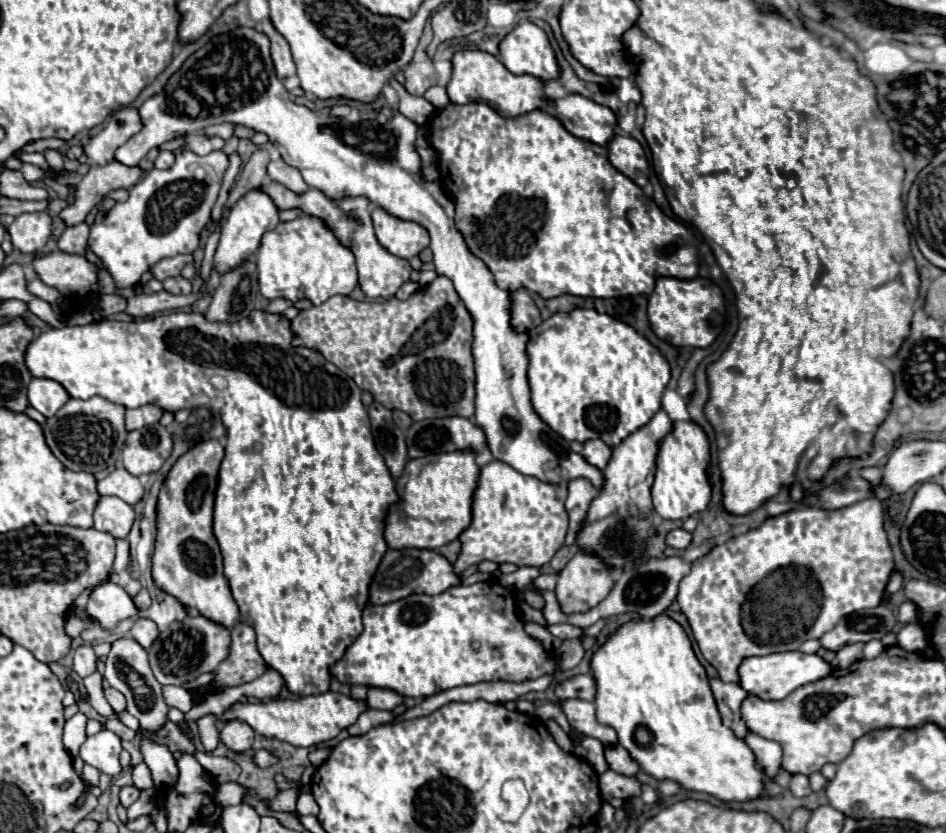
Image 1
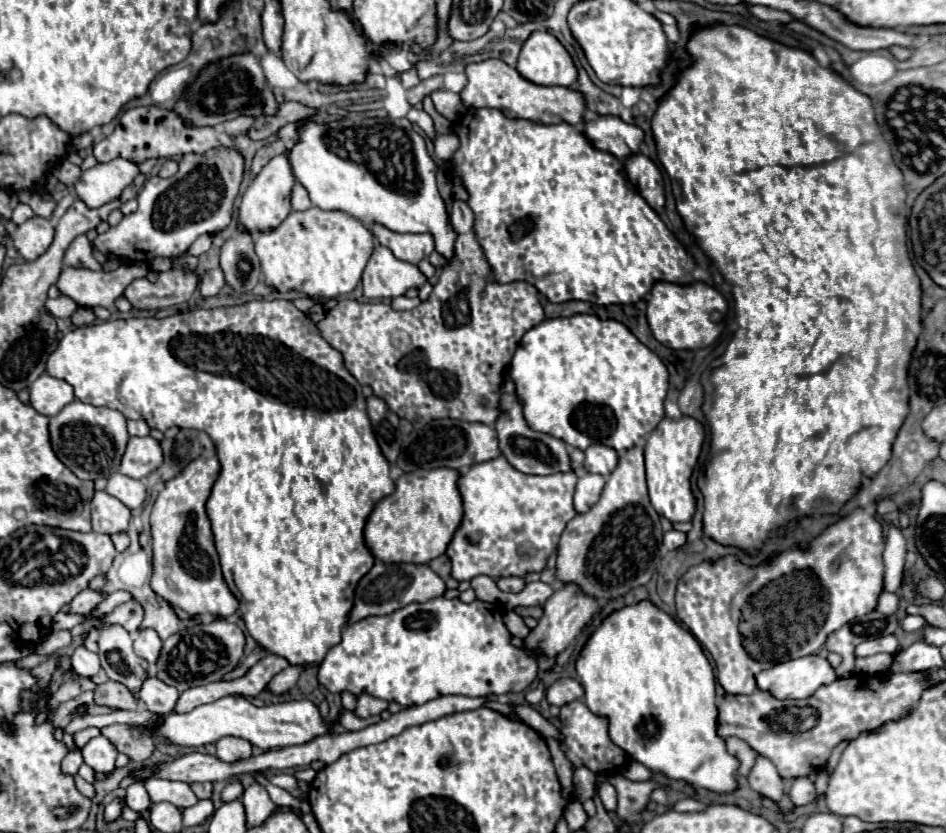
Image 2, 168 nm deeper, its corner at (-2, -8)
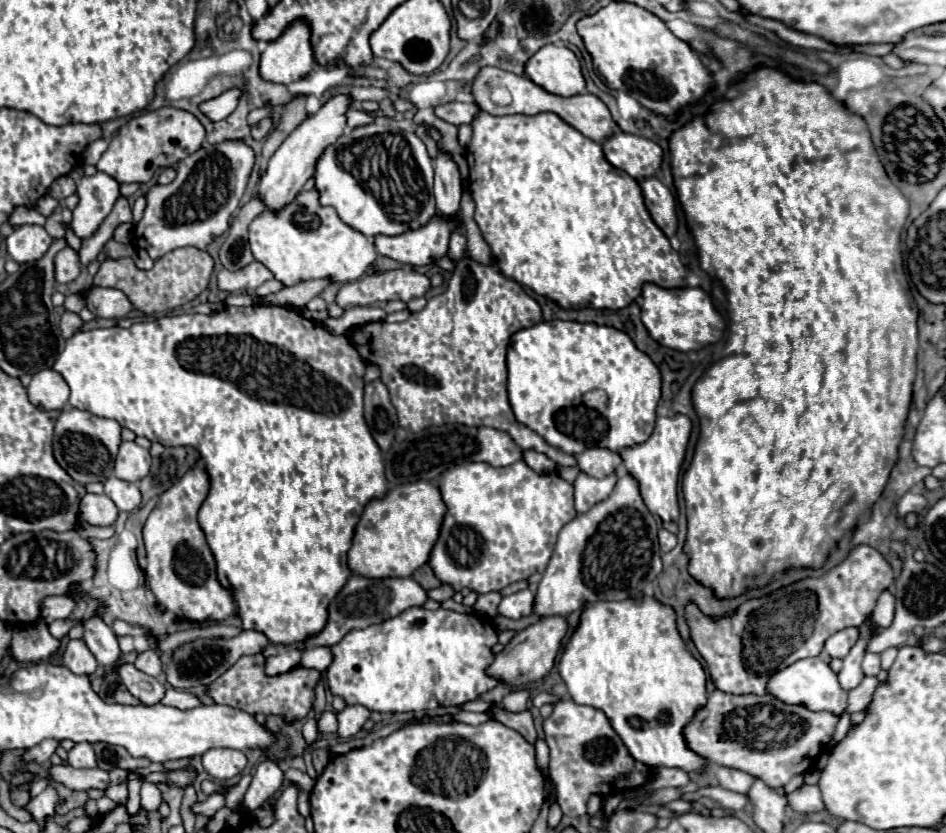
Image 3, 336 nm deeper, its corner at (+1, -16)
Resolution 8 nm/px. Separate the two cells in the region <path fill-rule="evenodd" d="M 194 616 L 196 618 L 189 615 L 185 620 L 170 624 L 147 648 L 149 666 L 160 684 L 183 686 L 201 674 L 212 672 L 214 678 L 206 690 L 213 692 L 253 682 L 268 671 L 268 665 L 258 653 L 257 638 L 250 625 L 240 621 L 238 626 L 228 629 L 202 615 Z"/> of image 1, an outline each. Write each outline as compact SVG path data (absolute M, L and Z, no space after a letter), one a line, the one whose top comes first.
M196 614L185 620L173 622L169 628L159 633L158 639L147 648L149 666L156 680L163 686L183 686L201 674L213 672L229 654L230 631L221 624Z
M240 621L229 631L229 654L212 672L214 678L206 687L210 692L253 682L269 669L258 653L257 638L250 625Z

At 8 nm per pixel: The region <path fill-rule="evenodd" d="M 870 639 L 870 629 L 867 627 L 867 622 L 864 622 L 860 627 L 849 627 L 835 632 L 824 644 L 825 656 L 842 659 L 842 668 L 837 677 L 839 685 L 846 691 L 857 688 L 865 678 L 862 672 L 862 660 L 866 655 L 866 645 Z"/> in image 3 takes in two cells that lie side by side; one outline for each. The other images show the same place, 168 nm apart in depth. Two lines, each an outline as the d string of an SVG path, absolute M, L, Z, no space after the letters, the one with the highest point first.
M867 622L860 625L861 639L851 649L848 656L842 659L841 671L837 673L839 685L844 690L849 691L857 688L861 684L861 680L865 678L862 672L862 660L866 655L866 645L871 639L870 629L867 627Z
M849 627L835 632L824 644L823 654L832 658L843 659L861 639L860 627Z

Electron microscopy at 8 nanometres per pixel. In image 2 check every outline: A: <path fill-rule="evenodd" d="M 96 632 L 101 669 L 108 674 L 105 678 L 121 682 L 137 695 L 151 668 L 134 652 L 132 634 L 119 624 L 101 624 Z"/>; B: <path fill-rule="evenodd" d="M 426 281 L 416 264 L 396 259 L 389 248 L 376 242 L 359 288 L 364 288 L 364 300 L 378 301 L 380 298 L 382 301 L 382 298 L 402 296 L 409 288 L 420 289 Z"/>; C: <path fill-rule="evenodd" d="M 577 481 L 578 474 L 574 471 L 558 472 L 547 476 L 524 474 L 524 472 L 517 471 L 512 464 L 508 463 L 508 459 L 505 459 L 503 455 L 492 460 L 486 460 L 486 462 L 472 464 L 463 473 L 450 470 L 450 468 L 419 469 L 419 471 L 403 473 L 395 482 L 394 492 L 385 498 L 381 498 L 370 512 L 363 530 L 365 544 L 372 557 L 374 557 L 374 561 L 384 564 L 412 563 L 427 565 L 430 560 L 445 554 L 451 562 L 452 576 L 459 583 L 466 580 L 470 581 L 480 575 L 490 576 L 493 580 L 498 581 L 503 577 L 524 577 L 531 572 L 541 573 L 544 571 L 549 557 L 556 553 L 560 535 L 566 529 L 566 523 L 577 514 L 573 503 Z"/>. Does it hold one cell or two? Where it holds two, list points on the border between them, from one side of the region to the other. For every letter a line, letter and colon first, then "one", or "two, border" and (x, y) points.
A: one
B: one
C: two, border (460, 473), (456, 484), (462, 505), (461, 520), (445, 548), (445, 553)

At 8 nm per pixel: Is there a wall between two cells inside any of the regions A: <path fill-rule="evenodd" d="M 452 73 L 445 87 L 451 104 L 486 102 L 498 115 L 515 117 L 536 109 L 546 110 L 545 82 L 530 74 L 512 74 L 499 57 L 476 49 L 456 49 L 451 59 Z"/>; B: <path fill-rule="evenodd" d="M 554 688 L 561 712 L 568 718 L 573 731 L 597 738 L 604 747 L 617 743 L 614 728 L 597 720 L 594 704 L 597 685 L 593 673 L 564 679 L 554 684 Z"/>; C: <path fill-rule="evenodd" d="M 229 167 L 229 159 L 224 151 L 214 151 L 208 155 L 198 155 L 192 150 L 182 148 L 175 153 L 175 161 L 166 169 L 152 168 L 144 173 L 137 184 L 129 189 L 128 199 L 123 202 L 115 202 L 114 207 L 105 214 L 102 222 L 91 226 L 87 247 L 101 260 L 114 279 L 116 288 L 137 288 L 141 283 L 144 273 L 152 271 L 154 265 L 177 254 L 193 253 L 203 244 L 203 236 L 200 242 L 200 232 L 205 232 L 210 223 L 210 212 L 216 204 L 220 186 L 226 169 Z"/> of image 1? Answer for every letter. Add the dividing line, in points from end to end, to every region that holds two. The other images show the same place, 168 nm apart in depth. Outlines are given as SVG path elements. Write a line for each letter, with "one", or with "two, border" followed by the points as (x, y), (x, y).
A: one
B: two, border (593, 701), (569, 698), (563, 699), (560, 702)
C: one

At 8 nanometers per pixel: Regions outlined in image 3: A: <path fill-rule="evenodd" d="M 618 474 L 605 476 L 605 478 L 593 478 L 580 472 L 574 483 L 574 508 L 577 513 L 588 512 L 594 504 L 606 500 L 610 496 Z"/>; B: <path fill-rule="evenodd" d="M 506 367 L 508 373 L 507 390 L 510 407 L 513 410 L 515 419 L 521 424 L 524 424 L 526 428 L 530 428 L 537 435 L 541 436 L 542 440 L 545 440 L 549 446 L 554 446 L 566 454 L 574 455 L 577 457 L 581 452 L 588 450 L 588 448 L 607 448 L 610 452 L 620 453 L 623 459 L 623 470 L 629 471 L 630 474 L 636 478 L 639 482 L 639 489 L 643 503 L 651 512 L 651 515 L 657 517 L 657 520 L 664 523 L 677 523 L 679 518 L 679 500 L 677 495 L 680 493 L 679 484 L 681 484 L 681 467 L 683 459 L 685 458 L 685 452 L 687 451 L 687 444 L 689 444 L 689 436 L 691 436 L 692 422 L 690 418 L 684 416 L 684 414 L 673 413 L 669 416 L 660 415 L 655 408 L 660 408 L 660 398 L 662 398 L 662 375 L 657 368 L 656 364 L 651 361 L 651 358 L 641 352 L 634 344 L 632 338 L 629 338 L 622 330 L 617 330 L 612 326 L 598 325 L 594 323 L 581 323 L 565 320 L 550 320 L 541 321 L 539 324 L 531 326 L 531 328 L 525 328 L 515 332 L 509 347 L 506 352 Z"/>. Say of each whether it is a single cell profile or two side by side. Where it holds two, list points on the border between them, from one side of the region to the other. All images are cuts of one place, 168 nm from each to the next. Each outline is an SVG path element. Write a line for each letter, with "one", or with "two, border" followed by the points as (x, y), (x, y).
A: one
B: two, border (659, 414), (656, 417), (652, 431), (645, 441), (625, 447), (619, 452)

